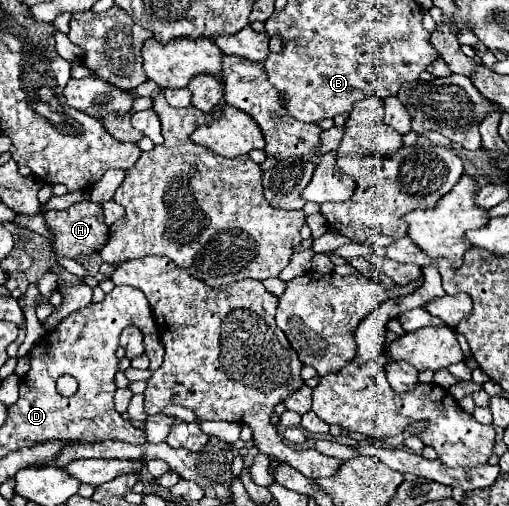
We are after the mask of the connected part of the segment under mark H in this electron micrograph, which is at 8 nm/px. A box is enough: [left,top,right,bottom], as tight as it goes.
[45,202,109,258]

